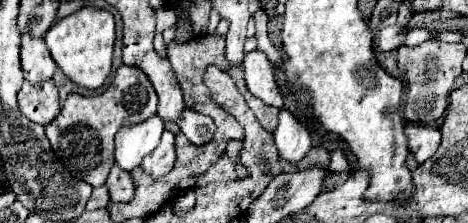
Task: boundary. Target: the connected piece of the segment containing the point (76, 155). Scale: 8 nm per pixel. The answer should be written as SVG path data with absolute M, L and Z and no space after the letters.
M121 64L109 88L99 96L69 94L61 112L45 126L47 140L61 164L91 186L103 186L113 166L113 142L123 124L137 124L153 116L157 108L157 94L147 74L137 66Z

